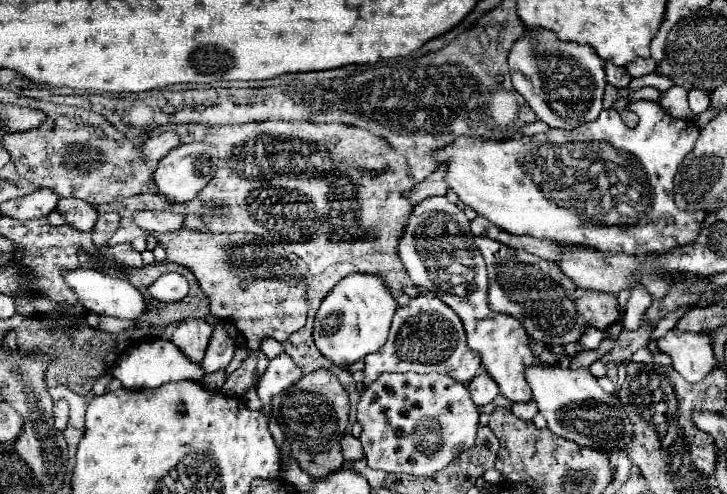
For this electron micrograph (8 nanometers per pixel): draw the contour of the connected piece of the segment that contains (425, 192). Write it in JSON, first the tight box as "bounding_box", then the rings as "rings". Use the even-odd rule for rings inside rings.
{"bounding_box":[403,166,449,204],"rings":[[[441,166],[429,178],[425,178],[423,182],[419,182],[411,190],[407,190],[403,194],[403,198],[409,200],[409,202],[413,202],[413,204],[417,204],[417,202],[421,202],[427,196],[443,196],[449,190],[449,188],[445,188],[443,176],[445,176],[445,168]]]}

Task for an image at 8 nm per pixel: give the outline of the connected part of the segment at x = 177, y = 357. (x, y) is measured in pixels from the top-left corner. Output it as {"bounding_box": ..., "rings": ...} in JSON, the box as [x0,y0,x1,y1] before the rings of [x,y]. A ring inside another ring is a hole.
{"bounding_box":[113,338,203,390],"rings":[[[153,338],[145,340],[137,346],[133,346],[113,368],[113,376],[123,382],[125,388],[129,390],[143,390],[143,388],[157,388],[167,382],[177,382],[177,380],[195,380],[199,382],[203,378],[201,366],[189,362],[173,342],[165,338]]]}

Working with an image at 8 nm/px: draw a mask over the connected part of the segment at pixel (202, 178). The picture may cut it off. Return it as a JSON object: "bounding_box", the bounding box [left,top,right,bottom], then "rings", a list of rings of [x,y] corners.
{"bounding_box":[153,142,219,204],"rings":[[[191,142],[191,144],[179,144],[175,150],[171,150],[165,158],[159,160],[157,170],[153,172],[155,188],[161,196],[165,196],[173,204],[185,204],[197,196],[201,188],[209,184],[217,170],[219,158],[217,150],[207,142]]]}

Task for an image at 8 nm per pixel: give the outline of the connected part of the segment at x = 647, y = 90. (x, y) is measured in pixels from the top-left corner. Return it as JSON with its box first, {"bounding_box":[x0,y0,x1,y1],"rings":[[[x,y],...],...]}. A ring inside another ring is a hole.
{"bounding_box":[627,86,661,102],"rings":[[[643,86],[643,88],[637,90],[637,92],[629,92],[627,98],[629,98],[629,102],[631,102],[631,100],[641,100],[641,98],[645,98],[645,100],[657,100],[657,102],[659,102],[661,92],[659,92],[657,88],[653,88],[653,86]]]}

